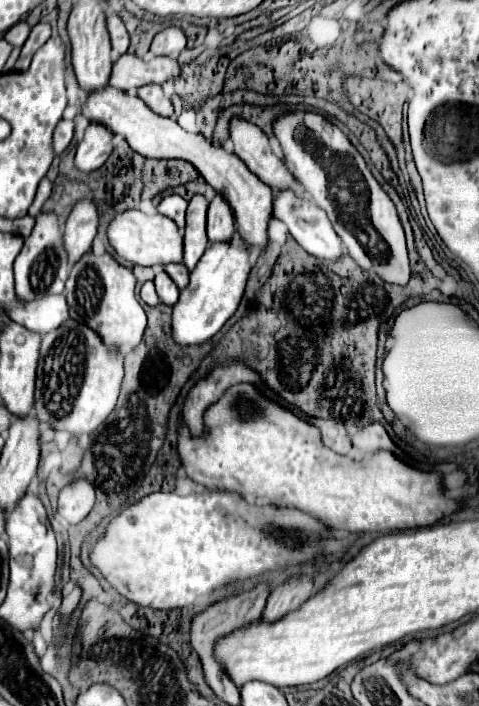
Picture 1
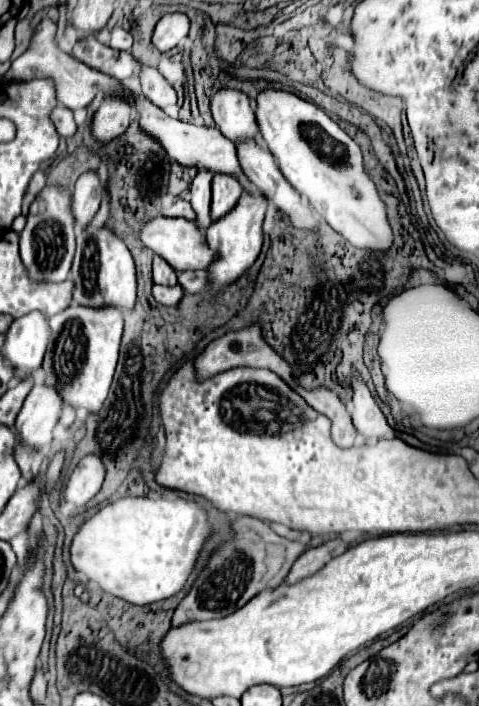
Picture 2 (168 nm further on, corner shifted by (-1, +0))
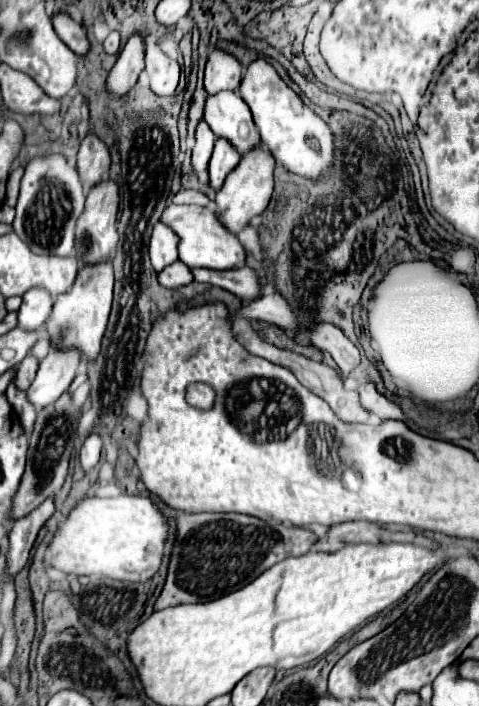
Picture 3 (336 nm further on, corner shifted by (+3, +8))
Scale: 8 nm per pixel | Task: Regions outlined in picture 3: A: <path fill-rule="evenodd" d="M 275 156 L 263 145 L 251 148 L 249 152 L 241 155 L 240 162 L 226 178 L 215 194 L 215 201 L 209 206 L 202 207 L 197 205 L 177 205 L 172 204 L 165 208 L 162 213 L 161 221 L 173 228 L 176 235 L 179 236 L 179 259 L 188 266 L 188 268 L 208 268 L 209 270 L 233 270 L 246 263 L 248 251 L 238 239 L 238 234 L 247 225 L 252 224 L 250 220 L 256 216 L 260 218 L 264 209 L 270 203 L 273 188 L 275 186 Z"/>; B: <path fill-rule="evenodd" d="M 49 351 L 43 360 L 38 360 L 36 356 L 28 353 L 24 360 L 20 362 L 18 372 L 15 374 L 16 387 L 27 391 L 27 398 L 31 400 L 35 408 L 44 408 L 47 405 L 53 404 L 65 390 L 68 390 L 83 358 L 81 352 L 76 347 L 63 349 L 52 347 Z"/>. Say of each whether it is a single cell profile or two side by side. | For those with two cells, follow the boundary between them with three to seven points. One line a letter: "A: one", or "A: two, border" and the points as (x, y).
A: two, border (213, 203), (219, 220), (237, 235)
B: two, border (39, 360), (35, 375), (27, 390)

